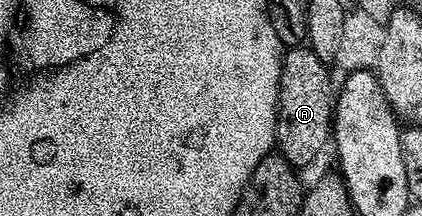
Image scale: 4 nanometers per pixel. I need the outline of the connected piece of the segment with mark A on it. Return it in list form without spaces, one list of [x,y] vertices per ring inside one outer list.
[[[291,47],[284,52],[283,62],[281,63],[281,79],[279,80],[279,110],[277,111],[277,123],[275,124],[275,144],[280,157],[284,157],[293,167],[299,165],[311,165],[315,161],[315,156],[323,149],[323,144],[328,144],[329,138],[333,133],[333,85],[331,89],[331,77],[327,74],[329,69],[328,62],[317,59],[315,52],[309,47]]]

